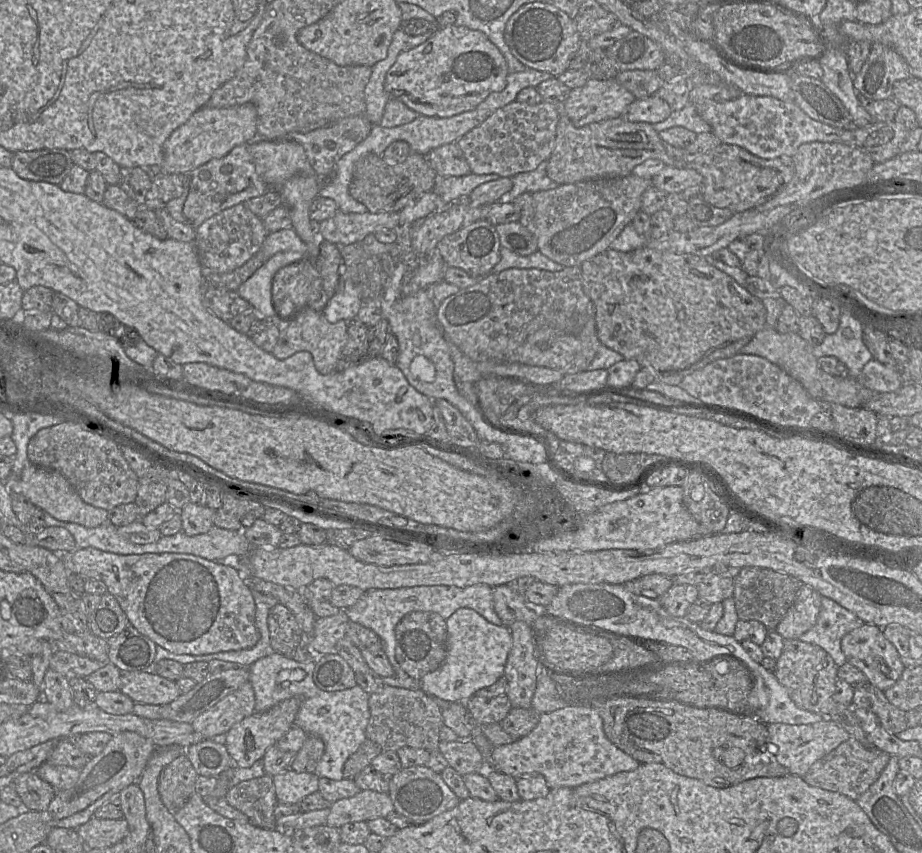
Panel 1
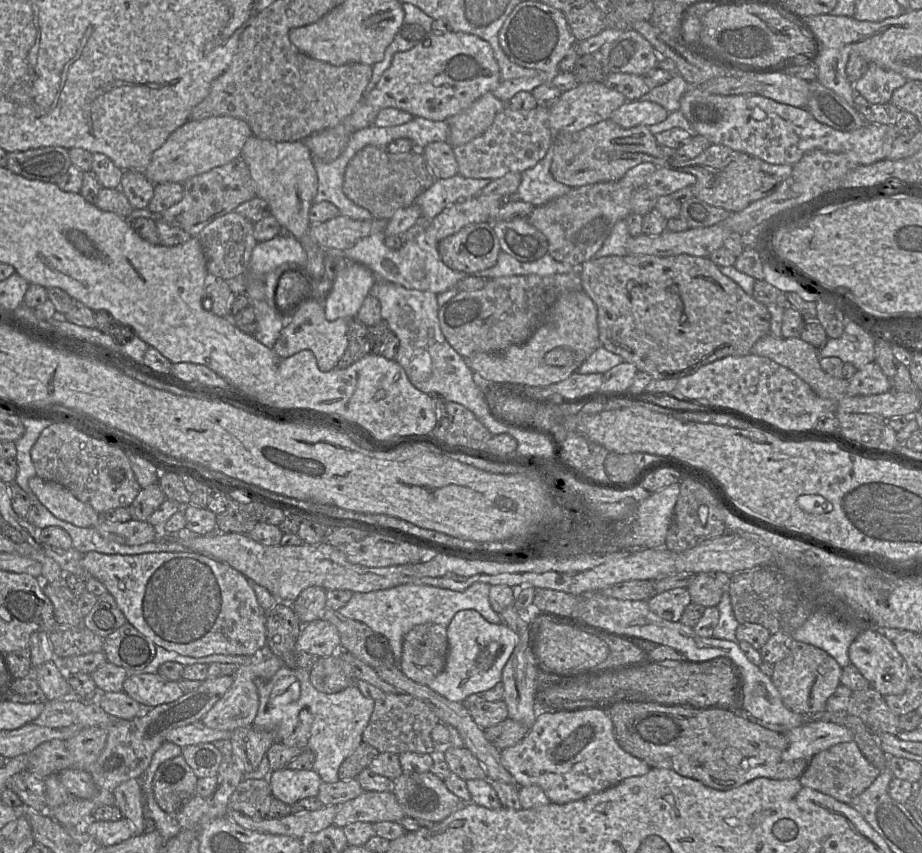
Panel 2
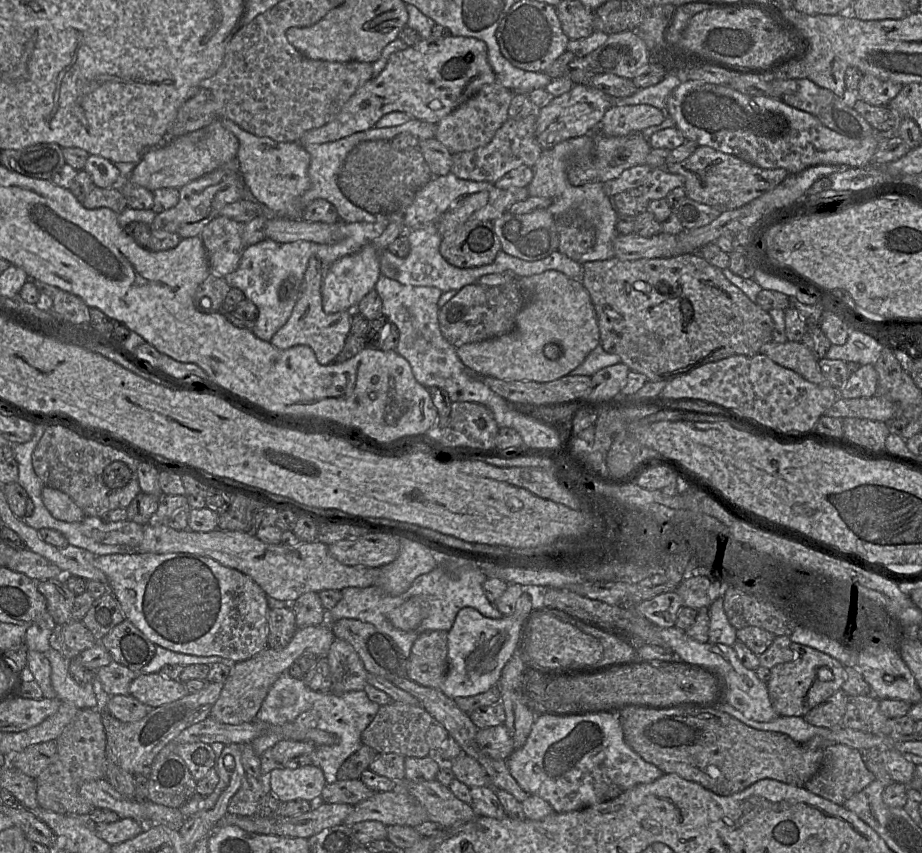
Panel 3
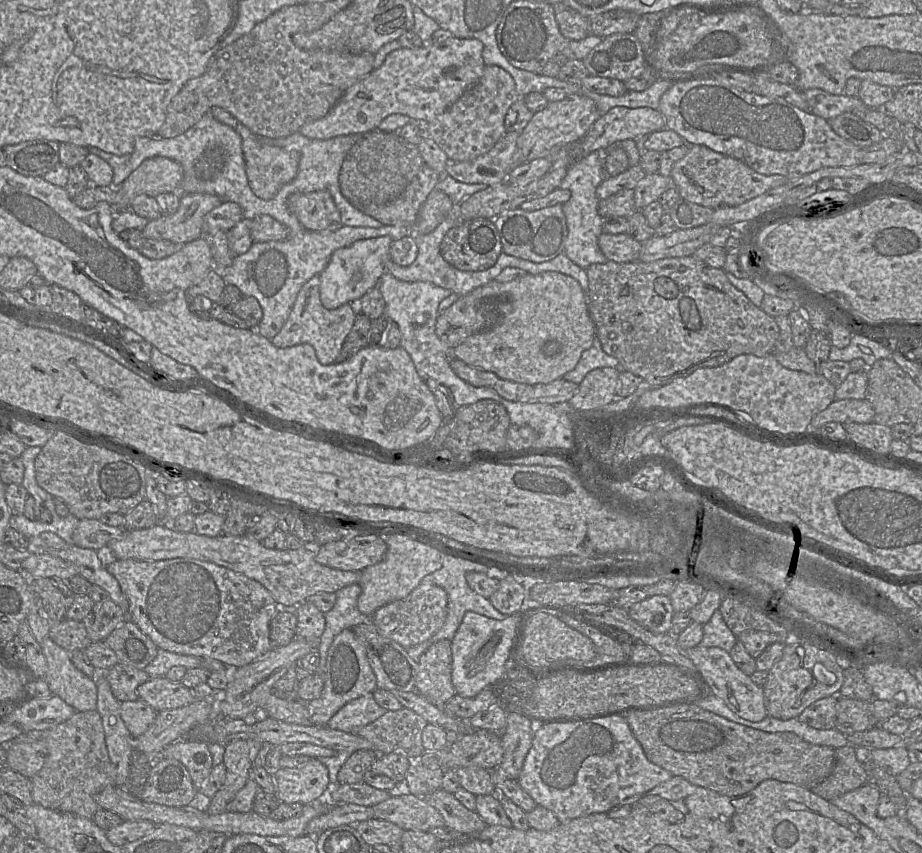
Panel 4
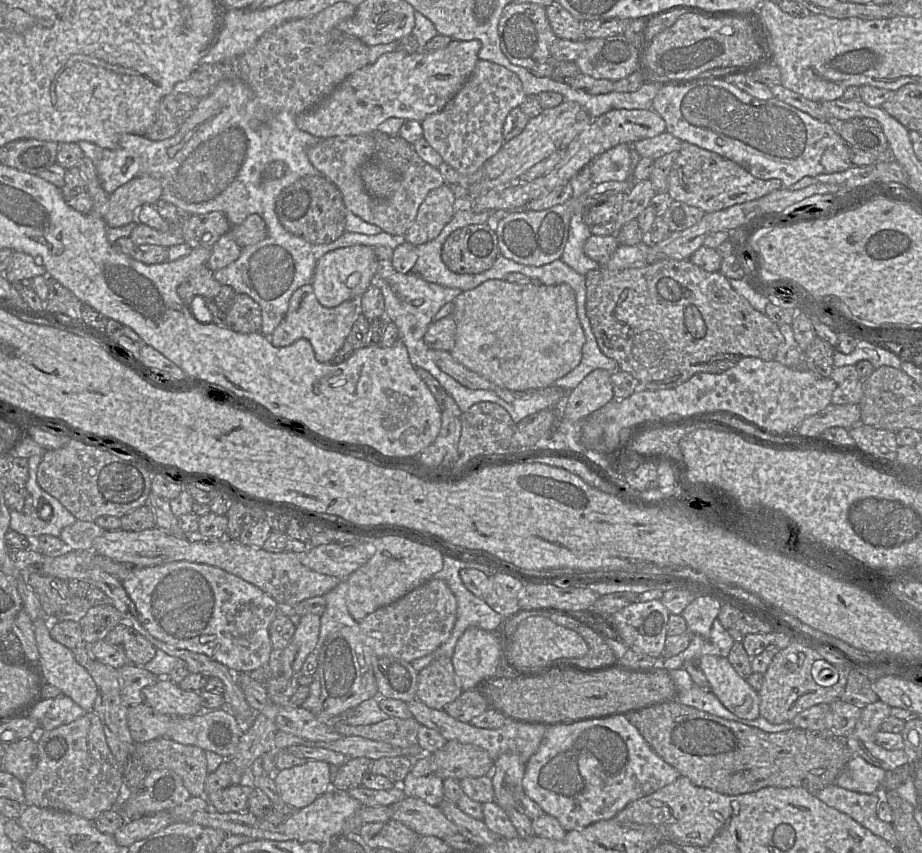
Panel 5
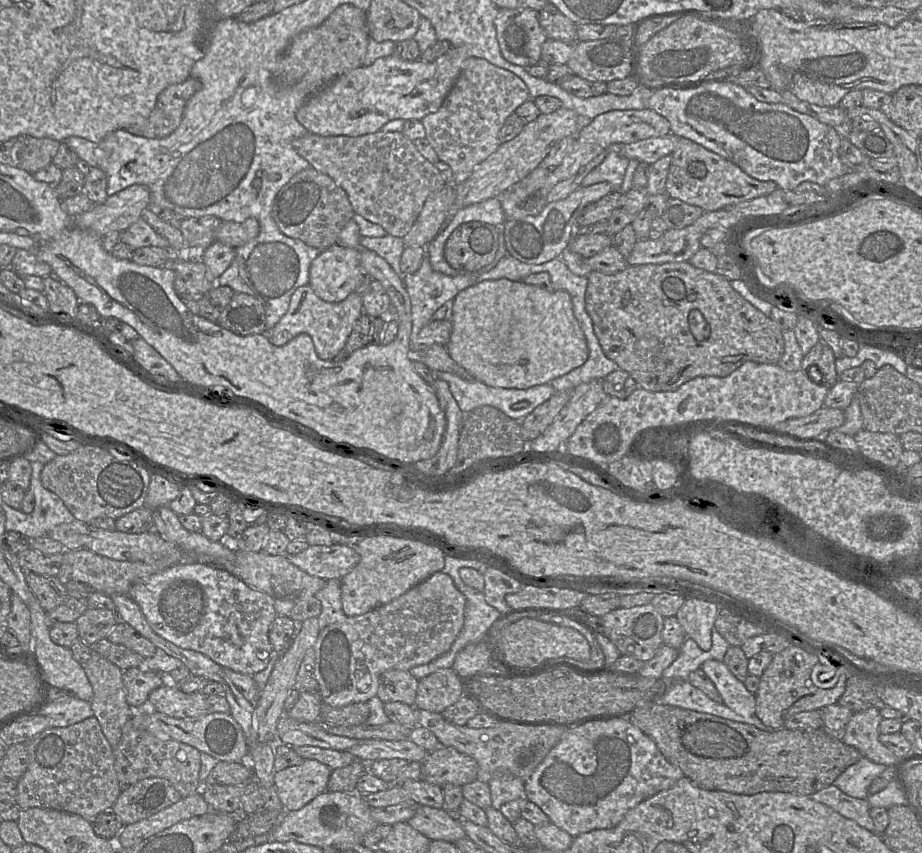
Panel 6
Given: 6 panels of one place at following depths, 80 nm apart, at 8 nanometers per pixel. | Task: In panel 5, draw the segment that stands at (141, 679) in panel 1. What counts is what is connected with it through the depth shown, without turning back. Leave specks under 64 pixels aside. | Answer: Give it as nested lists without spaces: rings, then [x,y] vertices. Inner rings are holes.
[[[159,678],[153,685],[144,687],[142,694],[144,703],[161,714],[193,716],[203,712],[199,692],[193,690],[183,690],[179,684],[173,683],[169,678]]]

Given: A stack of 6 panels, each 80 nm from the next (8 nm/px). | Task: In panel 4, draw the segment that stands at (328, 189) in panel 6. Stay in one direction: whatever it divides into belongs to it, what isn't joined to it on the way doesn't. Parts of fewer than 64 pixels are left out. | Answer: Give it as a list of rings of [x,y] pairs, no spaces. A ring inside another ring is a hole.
[[[328,191],[293,194],[289,197],[288,208],[309,231],[329,232],[343,226],[340,212]]]

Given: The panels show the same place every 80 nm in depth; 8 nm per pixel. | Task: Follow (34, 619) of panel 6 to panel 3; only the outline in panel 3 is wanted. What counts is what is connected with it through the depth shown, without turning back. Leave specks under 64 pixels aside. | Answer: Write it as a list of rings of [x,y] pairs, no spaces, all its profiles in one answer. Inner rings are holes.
[[[51,648],[46,652],[47,659],[51,665],[51,683],[57,698],[60,702],[71,703],[79,709],[100,709],[106,710],[106,699],[110,696],[103,690],[95,673],[95,679],[92,683],[78,684],[69,672],[69,660],[63,657],[58,651]]]

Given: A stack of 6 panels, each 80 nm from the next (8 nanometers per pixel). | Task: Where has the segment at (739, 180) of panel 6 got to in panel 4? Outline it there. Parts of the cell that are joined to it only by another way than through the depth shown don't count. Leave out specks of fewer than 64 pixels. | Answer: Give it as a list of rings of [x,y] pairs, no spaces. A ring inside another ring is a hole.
[[[697,144],[689,145],[686,155],[674,163],[671,178],[681,198],[712,209],[740,205],[788,180],[780,174],[760,174],[739,159]]]

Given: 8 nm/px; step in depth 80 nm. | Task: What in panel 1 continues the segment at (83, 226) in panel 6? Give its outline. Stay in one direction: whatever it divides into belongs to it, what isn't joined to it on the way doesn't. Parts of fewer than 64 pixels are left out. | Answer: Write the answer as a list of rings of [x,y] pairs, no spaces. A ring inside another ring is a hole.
[[[246,103],[243,105],[228,107],[228,108],[203,107],[199,109],[198,111],[196,111],[193,115],[191,115],[191,117],[184,124],[179,126],[176,130],[174,130],[171,133],[171,135],[167,138],[167,140],[165,141],[163,145],[164,158],[163,158],[161,165],[159,166],[157,171],[151,171],[151,172],[162,172],[166,174],[187,174],[212,159],[218,159],[218,158],[222,158],[226,156],[234,147],[238,145],[252,142],[254,139],[256,139],[256,135],[257,135],[257,110],[256,110],[256,107],[252,103]]]

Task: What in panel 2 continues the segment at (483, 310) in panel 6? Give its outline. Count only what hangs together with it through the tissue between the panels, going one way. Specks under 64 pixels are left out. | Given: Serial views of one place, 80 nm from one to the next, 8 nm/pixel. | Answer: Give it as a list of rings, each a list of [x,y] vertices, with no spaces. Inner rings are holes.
[[[583,291],[561,293],[550,307],[544,321],[535,332],[521,344],[508,347],[499,353],[477,353],[465,358],[470,369],[491,383],[509,383],[517,386],[545,387],[561,382],[577,371],[581,364],[599,347],[599,329],[597,308],[591,298]],[[553,348],[567,348],[573,353],[573,362],[566,366],[550,366],[544,361],[544,356]]]

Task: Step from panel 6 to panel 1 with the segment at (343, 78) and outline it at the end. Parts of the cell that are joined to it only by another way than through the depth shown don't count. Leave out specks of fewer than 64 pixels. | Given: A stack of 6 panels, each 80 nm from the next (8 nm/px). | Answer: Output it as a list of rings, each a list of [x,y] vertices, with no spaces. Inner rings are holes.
[[[449,25],[439,28],[428,40],[398,55],[385,76],[385,91],[389,100],[404,103],[418,115],[447,118],[471,111],[491,93],[506,87],[509,75],[507,63],[498,48],[481,31],[464,26]]]

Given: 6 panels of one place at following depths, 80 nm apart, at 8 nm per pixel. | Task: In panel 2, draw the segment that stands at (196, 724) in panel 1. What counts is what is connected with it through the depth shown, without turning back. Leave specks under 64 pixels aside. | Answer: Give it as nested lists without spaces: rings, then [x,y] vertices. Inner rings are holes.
[[[267,646],[262,651],[263,657],[257,658],[250,664],[238,666],[231,687],[201,719],[204,725],[212,729],[228,731],[253,726],[259,708],[259,695],[255,680],[257,678],[269,680],[284,666],[283,660],[274,655]]]

